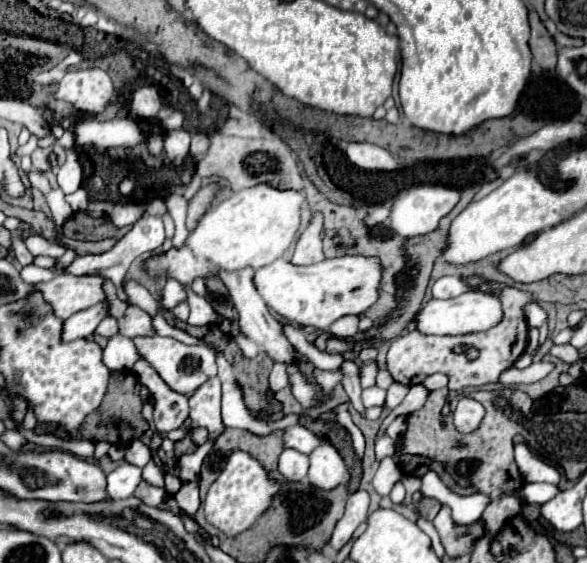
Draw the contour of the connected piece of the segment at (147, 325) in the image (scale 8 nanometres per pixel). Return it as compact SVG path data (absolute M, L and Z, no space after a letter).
M137 306L127 308L125 316L119 320L119 332L127 338L135 338L135 336L143 336L143 334L155 334L151 328L151 316Z

